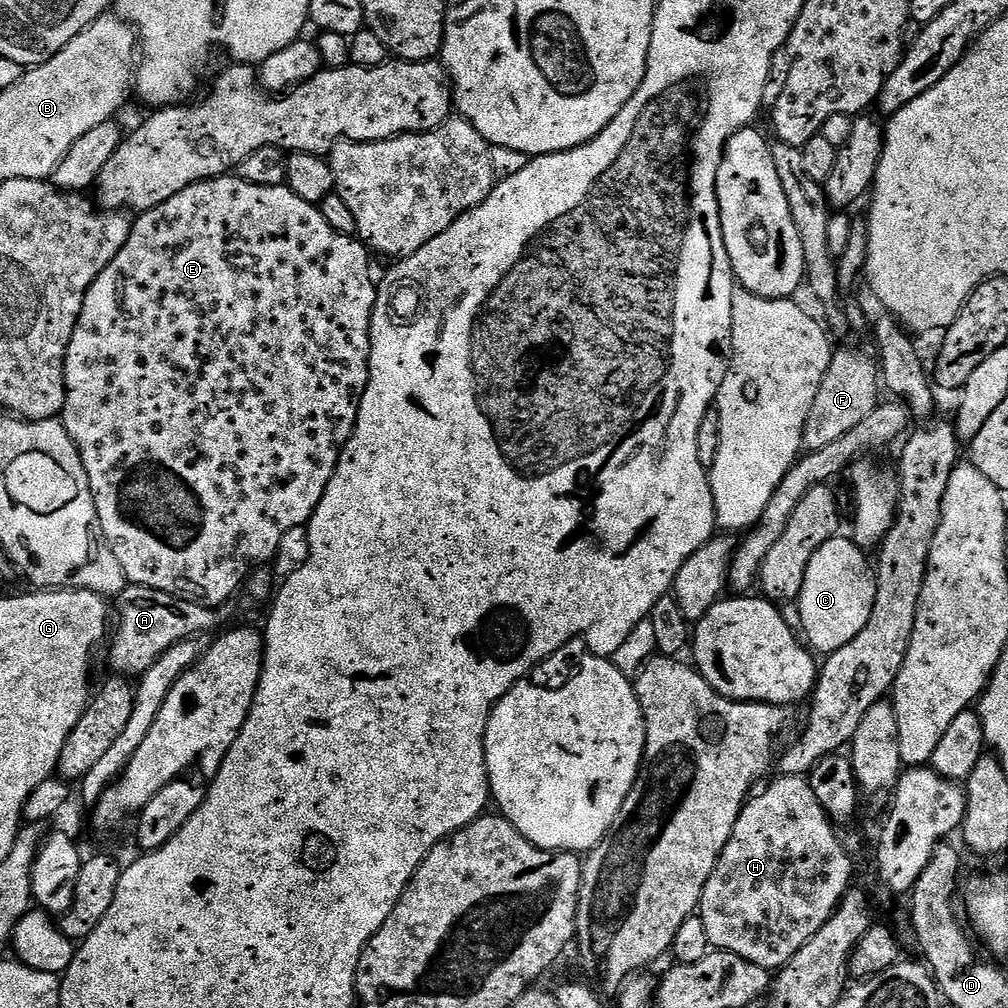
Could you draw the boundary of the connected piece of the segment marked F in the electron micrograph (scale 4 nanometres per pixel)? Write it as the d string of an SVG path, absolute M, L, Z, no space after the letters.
M839 347L833 351L826 378L822 378L814 406L810 406L810 418L806 418L802 445L804 452L823 450L828 443L842 438L842 434L850 434L850 430L854 430L854 426L858 426L858 422L867 418L876 409L876 405L881 403L882 377L878 360L871 351L868 352L863 352L860 348Z

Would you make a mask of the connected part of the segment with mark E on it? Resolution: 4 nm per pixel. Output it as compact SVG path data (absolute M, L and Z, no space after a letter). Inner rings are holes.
M229 174L217 176L215 180L203 180L200 184L190 186L174 198L154 206L149 212L141 212L132 220L130 238L126 238L126 246L118 250L118 254L98 274L98 278L90 286L86 298L82 302L82 314L78 314L78 322L74 326L74 334L70 338L70 346L66 350L66 362L64 363L64 385L66 386L66 402L62 413L62 423L70 438L76 444L78 454L82 458L82 466L88 475L90 490L94 498L94 506L98 514L100 529L104 532L106 542L118 558L118 566L124 572L125 581L129 585L142 588L153 588L159 592L165 592L171 596L180 596L184 600L199 600L202 606L207 608L219 608L221 604L227 604L233 598L236 591L241 591L242 585L247 581L250 573L257 566L267 565L268 560L276 556L280 543L284 540L287 532L295 528L303 529L311 520L318 502L322 502L322 494L326 494L326 486L338 466L338 458L346 446L346 442L352 436L352 431L358 418L360 399L368 385L368 355L372 349L370 342L370 330L372 329L372 311L376 305L377 285L372 284L372 272L368 269L369 249L360 243L356 236L343 236L334 231L330 222L322 218L319 207L310 202L302 202L298 194L294 194L287 186L275 188L274 186L254 186L250 182L240 179L239 175Z

